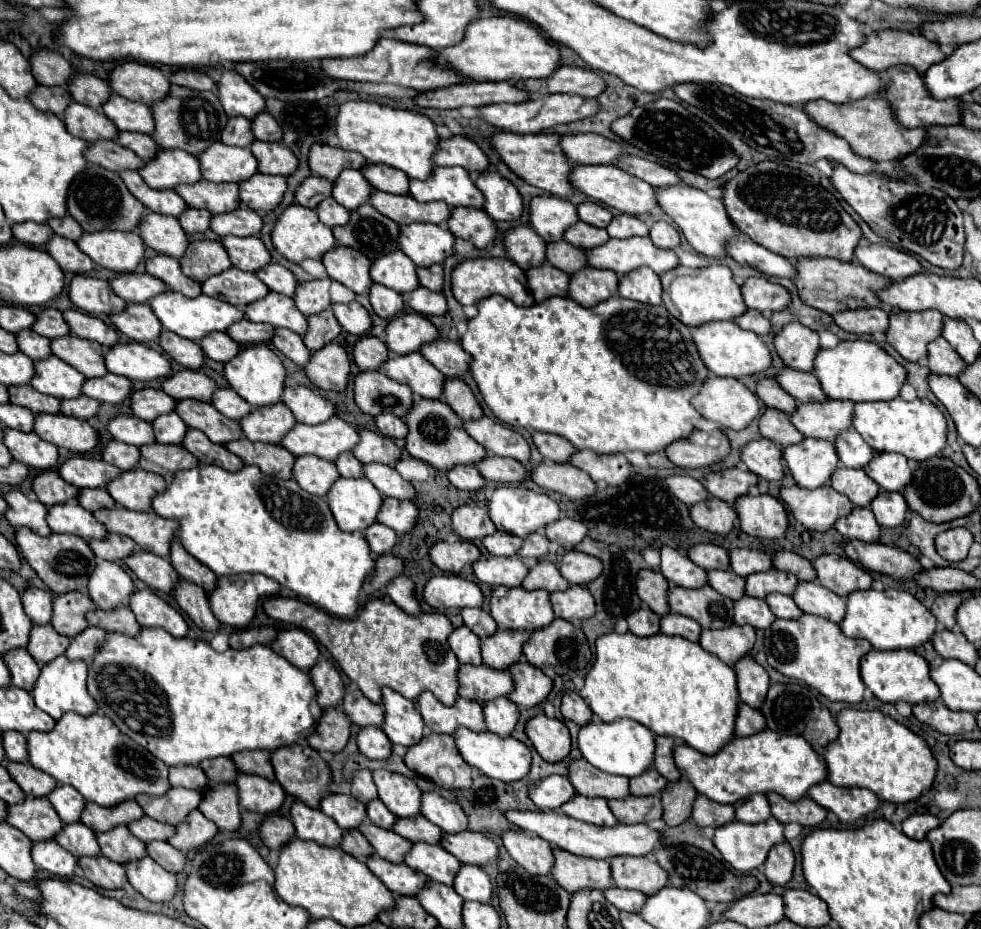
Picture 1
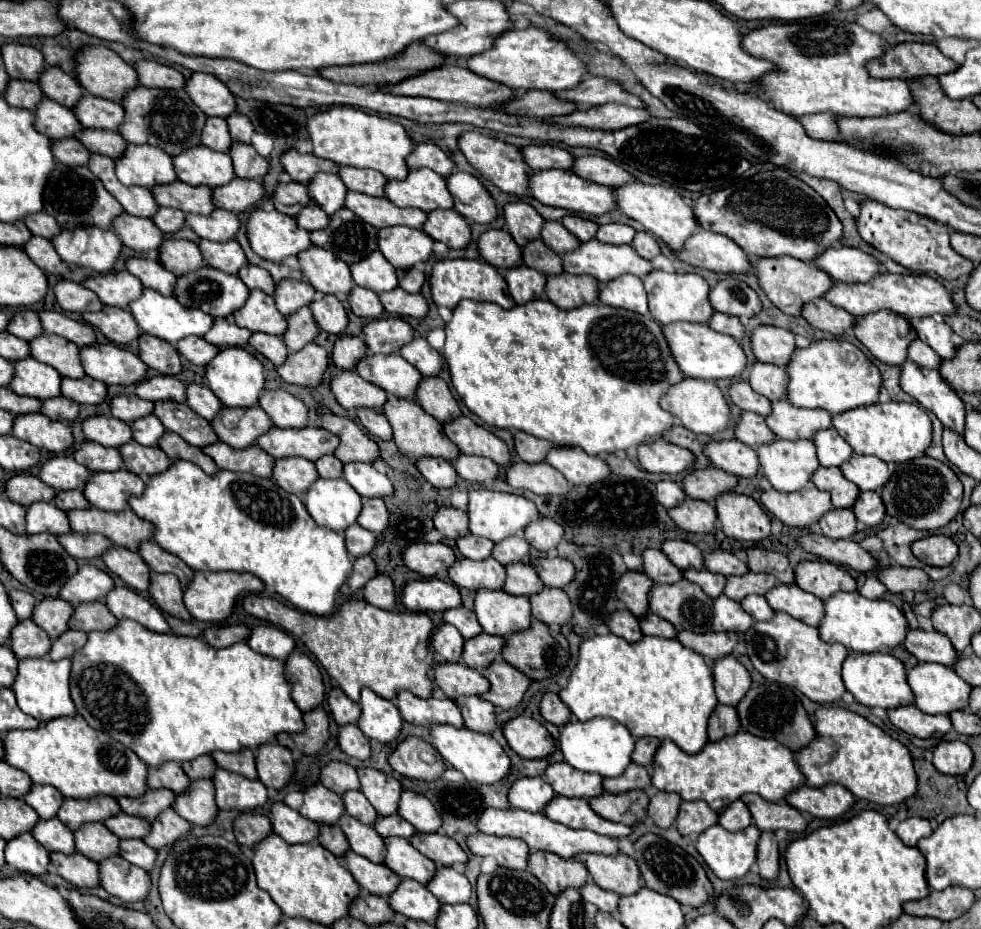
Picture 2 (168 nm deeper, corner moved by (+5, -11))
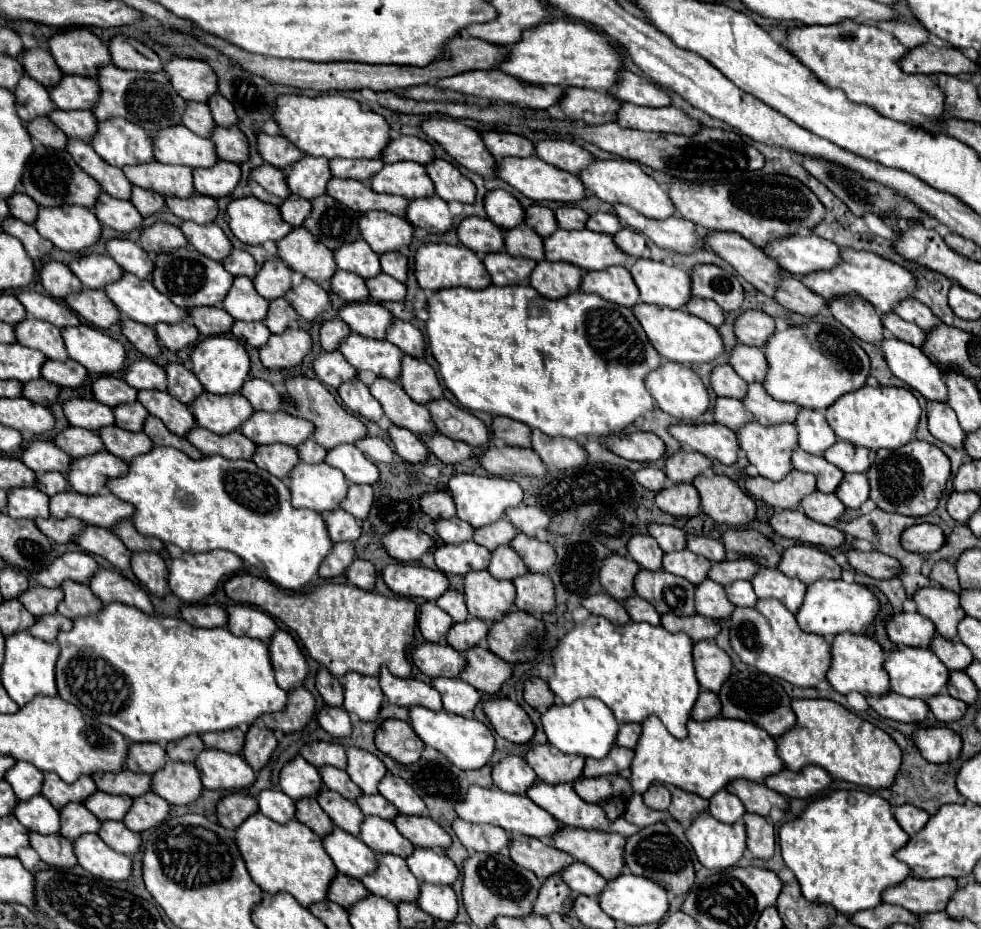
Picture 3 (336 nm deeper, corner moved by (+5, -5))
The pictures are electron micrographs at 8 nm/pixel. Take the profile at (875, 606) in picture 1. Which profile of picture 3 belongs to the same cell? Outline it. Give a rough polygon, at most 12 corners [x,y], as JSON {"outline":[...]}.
{"outline":[[818,580],[796,620],[832,640],[864,634],[880,600],[862,584]]}

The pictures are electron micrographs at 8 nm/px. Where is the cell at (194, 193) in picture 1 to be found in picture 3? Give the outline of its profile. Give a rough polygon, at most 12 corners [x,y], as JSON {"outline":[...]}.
{"outline":[[160,162],[126,166],[134,186],[190,198],[192,168]]}

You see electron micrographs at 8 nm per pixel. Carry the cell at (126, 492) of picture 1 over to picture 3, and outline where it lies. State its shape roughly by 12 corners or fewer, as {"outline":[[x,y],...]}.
{"outline":[[108,452],[72,460],[74,492],[94,496],[128,472]]}

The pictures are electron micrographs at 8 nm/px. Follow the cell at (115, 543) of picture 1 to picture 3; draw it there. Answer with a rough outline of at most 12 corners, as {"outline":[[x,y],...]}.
{"outline":[[38,518],[36,526],[56,544],[74,542],[88,524],[78,518]]}

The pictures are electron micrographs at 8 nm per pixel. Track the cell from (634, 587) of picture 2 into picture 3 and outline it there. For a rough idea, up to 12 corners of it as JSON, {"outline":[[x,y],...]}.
{"outline":[[612,554],[602,562],[600,582],[612,598],[634,594],[640,564]]}

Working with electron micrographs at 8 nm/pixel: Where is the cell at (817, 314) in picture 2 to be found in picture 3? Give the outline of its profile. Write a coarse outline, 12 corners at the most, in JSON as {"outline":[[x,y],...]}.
{"outline":[[798,278],[778,284],[776,300],[790,312],[816,316],[828,302]]}

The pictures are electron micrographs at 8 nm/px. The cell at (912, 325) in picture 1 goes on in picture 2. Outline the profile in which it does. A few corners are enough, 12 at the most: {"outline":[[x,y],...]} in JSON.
{"outline":[[884,310],[858,316],[854,334],[874,358],[900,366],[916,336]]}

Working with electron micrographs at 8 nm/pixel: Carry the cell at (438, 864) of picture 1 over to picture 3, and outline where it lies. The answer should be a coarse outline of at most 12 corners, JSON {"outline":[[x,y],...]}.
{"outline":[[366,816],[362,842],[376,854],[416,850],[390,820]]}

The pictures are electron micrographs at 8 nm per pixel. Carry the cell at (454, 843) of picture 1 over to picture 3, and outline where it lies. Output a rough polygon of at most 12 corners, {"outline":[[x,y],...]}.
{"outline":[[396,816],[418,848],[448,848],[450,834],[428,816]]}

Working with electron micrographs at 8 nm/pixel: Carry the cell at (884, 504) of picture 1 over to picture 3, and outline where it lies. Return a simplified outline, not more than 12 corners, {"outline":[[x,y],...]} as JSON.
{"outline":[[844,474],[836,496],[860,508],[870,494],[866,474]]}

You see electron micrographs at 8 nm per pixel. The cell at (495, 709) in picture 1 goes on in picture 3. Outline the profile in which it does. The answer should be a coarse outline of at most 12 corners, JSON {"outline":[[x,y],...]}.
{"outline":[[434,678],[444,710],[472,716],[482,694],[460,678]]}

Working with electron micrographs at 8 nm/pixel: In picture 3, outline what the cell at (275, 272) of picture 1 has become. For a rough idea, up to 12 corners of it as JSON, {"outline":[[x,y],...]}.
{"outline":[[234,248],[224,268],[234,276],[254,278],[256,260]]}

